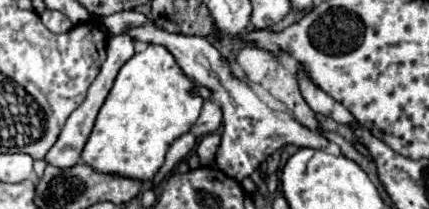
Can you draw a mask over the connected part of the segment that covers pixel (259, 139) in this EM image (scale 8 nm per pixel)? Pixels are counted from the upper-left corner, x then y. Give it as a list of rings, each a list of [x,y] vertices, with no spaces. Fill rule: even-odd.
[[[150,24],[144,26],[130,26],[126,34],[134,42],[146,42],[146,44],[160,44],[164,46],[176,60],[176,64],[182,68],[182,72],[192,78],[196,84],[206,86],[212,90],[214,98],[220,102],[224,110],[224,132],[222,142],[218,146],[218,152],[214,154],[214,164],[222,172],[226,172],[230,178],[242,182],[248,178],[272,152],[286,144],[294,146],[306,146],[306,148],[326,148],[328,140],[324,134],[314,132],[300,122],[292,118],[286,106],[275,99],[268,91],[260,85],[255,85],[257,90],[253,92],[252,84],[246,80],[240,80],[232,74],[230,66],[222,60],[220,52],[200,36],[186,36],[186,34],[174,34],[166,32],[164,28]],[[266,98],[266,99],[264,99]]]

